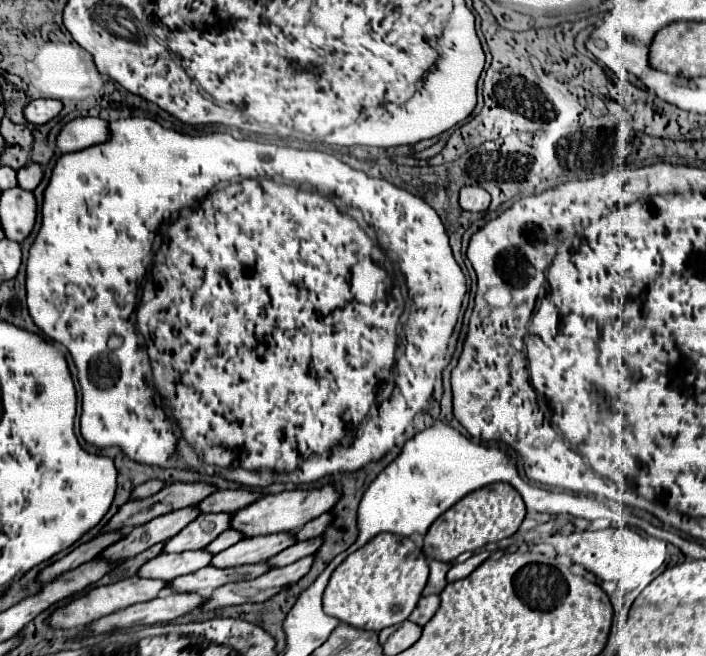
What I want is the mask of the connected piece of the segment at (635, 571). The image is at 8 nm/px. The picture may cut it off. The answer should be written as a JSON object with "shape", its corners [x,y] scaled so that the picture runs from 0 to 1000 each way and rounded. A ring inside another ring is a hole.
{"shape":[[[863,803],[854,809],[823,809],[812,813],[806,819],[797,816],[783,816],[775,822],[792,846],[806,846],[812,858],[826,861],[831,870],[837,870],[843,880],[851,886],[871,886],[874,892],[882,892],[882,901],[911,901],[922,886],[925,873],[933,867],[925,840],[919,837],[916,825],[897,806],[891,803]]]}

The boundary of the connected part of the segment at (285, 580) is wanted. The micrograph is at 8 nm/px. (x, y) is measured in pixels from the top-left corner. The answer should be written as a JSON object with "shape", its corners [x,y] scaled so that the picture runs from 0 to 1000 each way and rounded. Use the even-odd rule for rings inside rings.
{"shape":[[[438,846],[432,852],[424,852],[412,861],[404,864],[390,864],[381,873],[356,883],[356,886],[336,886],[336,889],[322,889],[310,895],[288,922],[290,931],[307,928],[307,925],[322,925],[322,922],[341,922],[341,919],[373,919],[392,907],[398,898],[418,892],[426,880],[438,873],[443,864],[446,849]]]}

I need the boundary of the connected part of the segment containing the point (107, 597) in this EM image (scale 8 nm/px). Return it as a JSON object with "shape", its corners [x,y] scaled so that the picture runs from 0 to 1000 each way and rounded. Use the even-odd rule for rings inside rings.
{"shape":[[[186,880],[186,883],[174,883],[169,889],[160,889],[160,892],[152,892],[152,895],[135,895],[129,898],[120,910],[112,910],[106,916],[101,916],[95,925],[78,931],[72,941],[69,941],[69,950],[75,950],[75,956],[89,956],[89,959],[103,959],[109,953],[123,953],[135,944],[143,944],[160,931],[169,931],[169,928],[177,928],[177,925],[186,925],[191,919],[203,919],[203,916],[211,916],[217,910],[222,910],[231,898],[237,898],[239,889],[234,886],[222,886],[222,883],[200,883],[200,880]]]}

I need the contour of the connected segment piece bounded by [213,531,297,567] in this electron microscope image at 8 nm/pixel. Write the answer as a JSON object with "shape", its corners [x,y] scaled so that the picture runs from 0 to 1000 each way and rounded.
{"shape":[[[392,813],[392,816],[367,816],[367,819],[350,819],[339,825],[336,831],[307,843],[302,849],[305,864],[333,864],[347,858],[370,858],[381,855],[392,843],[404,840],[407,834],[418,831],[418,813]]]}

